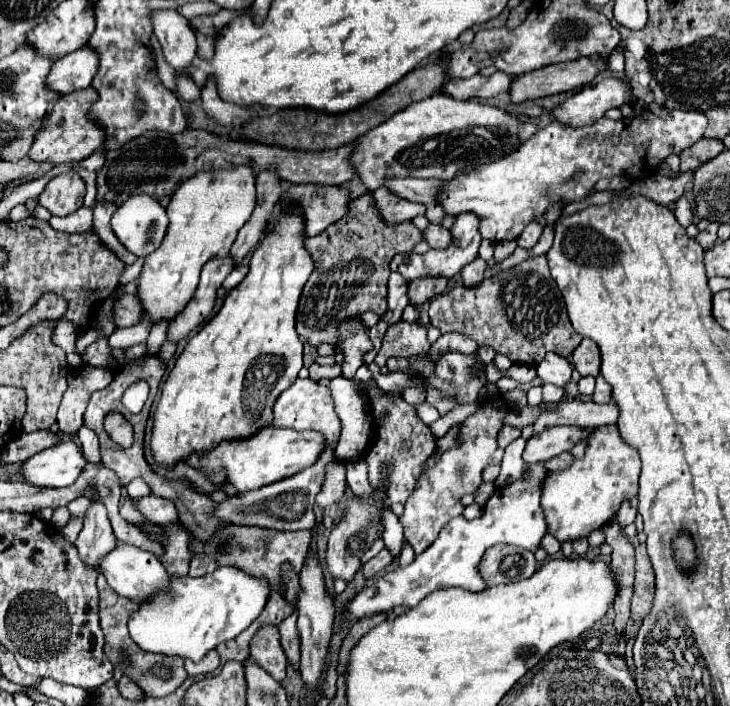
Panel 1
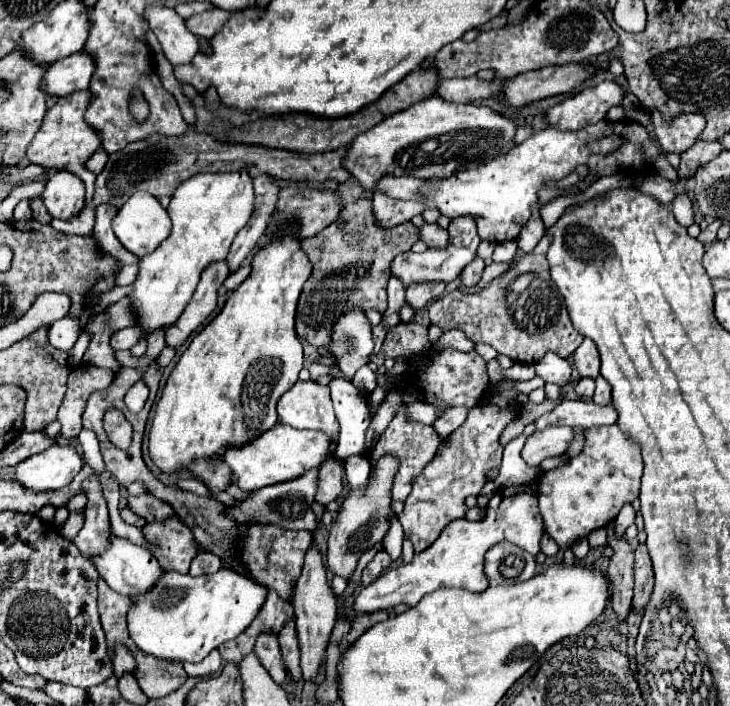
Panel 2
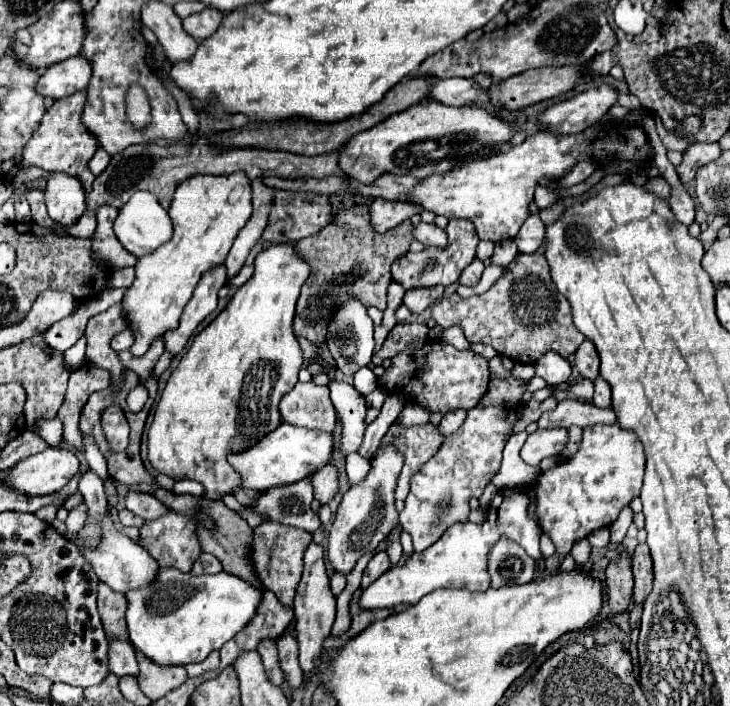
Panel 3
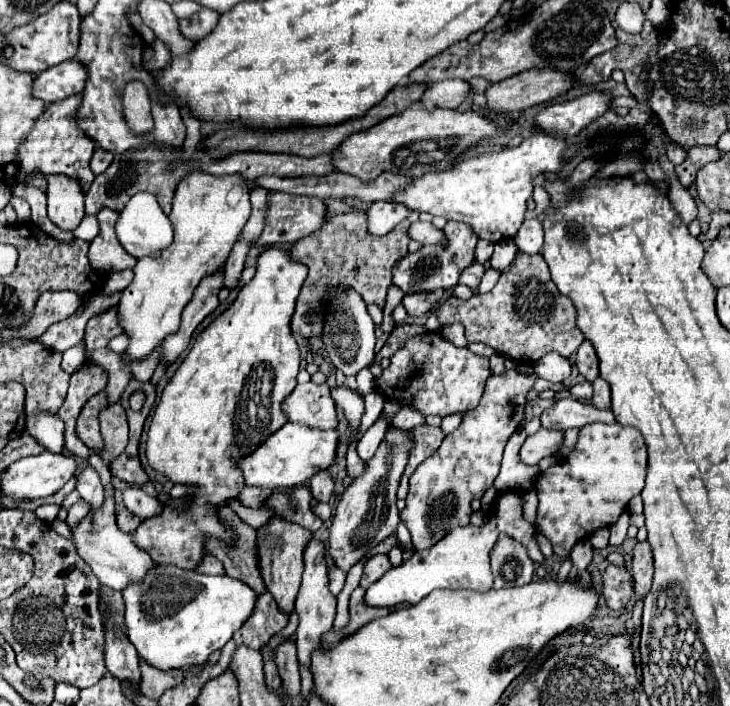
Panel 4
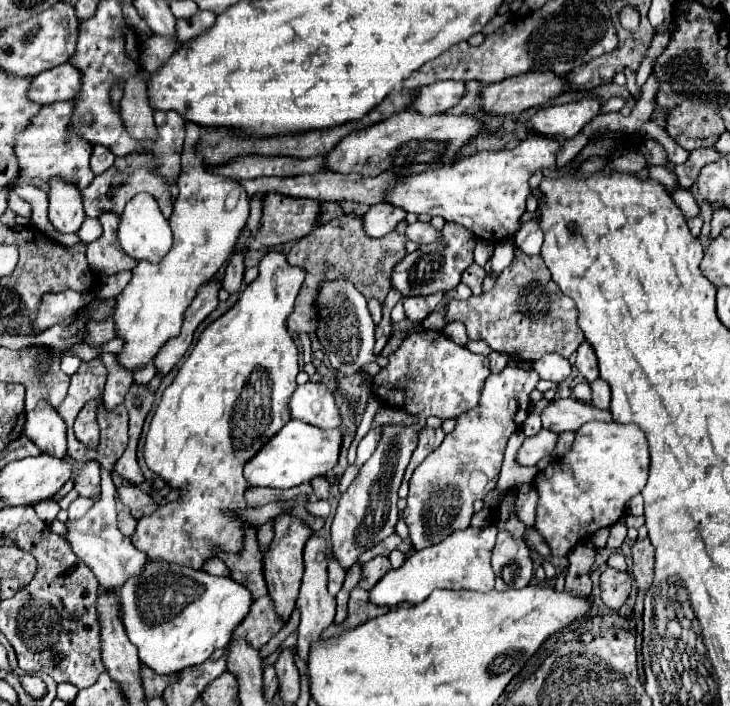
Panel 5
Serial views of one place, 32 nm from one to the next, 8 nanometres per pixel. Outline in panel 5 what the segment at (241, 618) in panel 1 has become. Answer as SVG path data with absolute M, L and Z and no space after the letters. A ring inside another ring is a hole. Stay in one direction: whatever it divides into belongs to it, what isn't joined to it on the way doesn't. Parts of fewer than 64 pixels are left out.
M150 560L148 564L150 566L144 568L140 582L136 582L136 578L128 578L128 582L120 588L124 604L122 622L130 642L138 648L140 662L150 666L158 674L174 674L188 666L206 662L214 650L224 648L230 642L232 632L250 612L250 606L254 604L254 598L250 598L250 590L238 586L238 582L234 582L230 576L212 576L202 570L156 560Z

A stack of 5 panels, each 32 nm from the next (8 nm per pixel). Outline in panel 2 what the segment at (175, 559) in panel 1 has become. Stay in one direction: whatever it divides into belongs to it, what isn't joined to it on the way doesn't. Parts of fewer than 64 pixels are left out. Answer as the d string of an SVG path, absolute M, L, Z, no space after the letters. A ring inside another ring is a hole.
M178 516L166 522L150 522L142 528L142 532L146 540L158 546L158 550L154 550L152 554L158 558L164 570L188 574L190 562L198 554L198 548L192 530L184 526L184 522Z

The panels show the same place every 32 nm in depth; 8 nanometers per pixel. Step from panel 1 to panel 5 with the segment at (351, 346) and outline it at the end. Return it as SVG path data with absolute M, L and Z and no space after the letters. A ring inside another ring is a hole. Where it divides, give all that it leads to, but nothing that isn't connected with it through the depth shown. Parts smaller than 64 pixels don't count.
M334 280L326 282L318 296L318 308L320 308L320 328L318 328L318 340L322 342L330 366L346 376L354 376L360 372L362 366L368 362L374 362L374 322L370 318L370 312L366 308L364 296L348 282L348 280Z

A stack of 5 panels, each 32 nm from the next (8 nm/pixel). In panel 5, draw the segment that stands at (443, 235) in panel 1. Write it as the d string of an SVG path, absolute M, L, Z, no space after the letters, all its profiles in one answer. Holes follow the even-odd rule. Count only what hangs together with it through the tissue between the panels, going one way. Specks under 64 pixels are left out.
M414 222L406 230L408 240L414 240L418 244L430 244L440 238L440 232L430 222Z

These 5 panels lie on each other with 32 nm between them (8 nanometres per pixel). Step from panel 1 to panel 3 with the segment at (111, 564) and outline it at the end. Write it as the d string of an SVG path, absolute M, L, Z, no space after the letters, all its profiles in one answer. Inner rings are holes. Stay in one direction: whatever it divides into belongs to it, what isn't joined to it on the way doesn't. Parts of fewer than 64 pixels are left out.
M108 508L108 514L104 518L104 532L102 532L100 546L94 550L82 550L82 556L92 564L100 582L108 584L112 590L122 592L122 594L126 594L126 590L132 590L132 588L148 586L160 568L158 562L154 562L154 558L150 558L146 548L134 544L128 536L114 530L112 520L110 520L110 508Z

